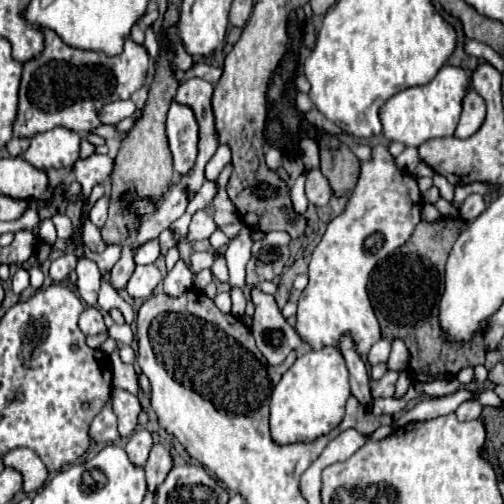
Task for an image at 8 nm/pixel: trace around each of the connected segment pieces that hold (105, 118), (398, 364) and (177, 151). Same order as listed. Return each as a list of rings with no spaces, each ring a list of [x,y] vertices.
[[[117,100],[117,102],[105,104],[101,108],[101,112],[99,112],[99,118],[101,118],[103,124],[117,124],[127,116],[133,116],[135,110],[137,108],[135,108],[135,104],[131,100]]]
[[[395,339],[391,344],[391,356],[387,360],[387,368],[395,372],[403,372],[409,366],[409,354],[405,343],[401,339]]]
[[[177,102],[169,108],[169,150],[173,154],[173,166],[179,174],[187,174],[197,158],[199,126],[189,106]]]

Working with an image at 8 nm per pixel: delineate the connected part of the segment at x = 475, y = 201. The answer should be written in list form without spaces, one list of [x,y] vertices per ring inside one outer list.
[[[471,194],[471,196],[467,196],[467,200],[465,200],[463,206],[461,206],[461,218],[467,220],[467,222],[471,222],[471,220],[477,218],[483,210],[485,210],[485,200],[483,200],[483,196]]]

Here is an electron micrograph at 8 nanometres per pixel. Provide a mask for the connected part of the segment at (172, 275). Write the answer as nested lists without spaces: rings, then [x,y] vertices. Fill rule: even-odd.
[[[181,260],[175,264],[175,268],[171,272],[167,272],[165,280],[163,280],[163,292],[171,298],[181,296],[183,292],[187,292],[193,286],[193,274],[189,270],[187,264],[183,264]]]

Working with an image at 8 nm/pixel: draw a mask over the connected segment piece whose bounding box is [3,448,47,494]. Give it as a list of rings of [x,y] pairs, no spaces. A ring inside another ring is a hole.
[[[17,448],[3,458],[7,468],[15,468],[23,476],[23,492],[39,490],[47,480],[47,468],[41,458],[29,448]]]

